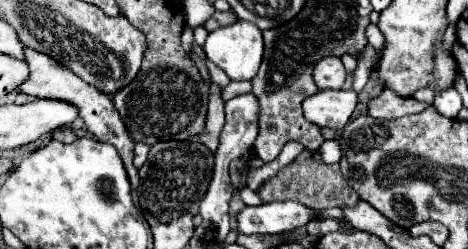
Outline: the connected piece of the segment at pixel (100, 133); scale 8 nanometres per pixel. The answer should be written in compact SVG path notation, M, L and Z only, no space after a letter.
M26 48L26 58L28 58L28 68L30 68L30 76L24 84L20 84L20 92L32 96L32 98L48 98L48 100L62 100L62 102L68 102L72 106L78 108L78 116L84 120L86 124L86 130L90 134L96 136L96 140L100 142L108 142L112 146L116 146L118 154L122 156L124 160L124 166L126 166L126 172L128 172L128 178L130 178L130 184L132 188L138 186L138 170L136 166L132 164L132 158L134 158L134 140L130 138L128 130L124 128L124 122L120 120L120 114L116 112L114 104L112 104L112 96L108 94L102 94L100 90L92 88L90 84L86 84L84 80L80 80L80 76L72 74L66 66L58 64L56 60L52 60L50 56L46 54L40 54L36 50L30 50Z

